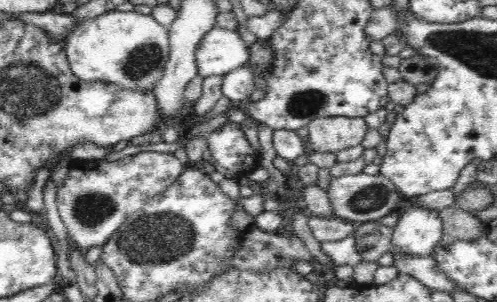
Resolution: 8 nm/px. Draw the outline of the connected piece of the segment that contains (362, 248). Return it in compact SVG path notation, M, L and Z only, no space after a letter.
M381 220L358 224L354 238L363 262L377 263L379 258L391 248L393 234L394 228L383 226Z

